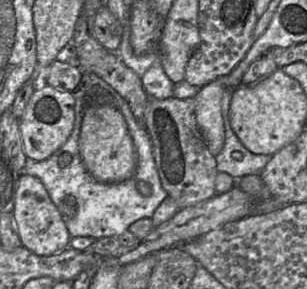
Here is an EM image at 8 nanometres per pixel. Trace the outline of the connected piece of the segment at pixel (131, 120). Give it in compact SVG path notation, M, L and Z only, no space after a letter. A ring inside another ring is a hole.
M83 72L81 81L73 91L75 104L75 121L71 135L65 144L52 156L43 161L33 161L27 158L27 162L21 174L38 178L45 186L52 202L59 207L63 200L73 195L77 201L77 211L73 218L65 219L68 232L71 236L92 237L118 237L135 221L143 218L152 218L157 207L168 197L163 189L153 157L153 149L150 136L143 123L137 121L127 101L122 98L107 82L93 73ZM93 86L100 86L113 98L113 105L123 115L128 131L132 137L136 152L136 168L133 176L119 183L102 183L95 180L86 170L79 147L79 138L83 119L83 98L87 90ZM138 181L144 181L151 186L151 194L142 195L136 188Z

